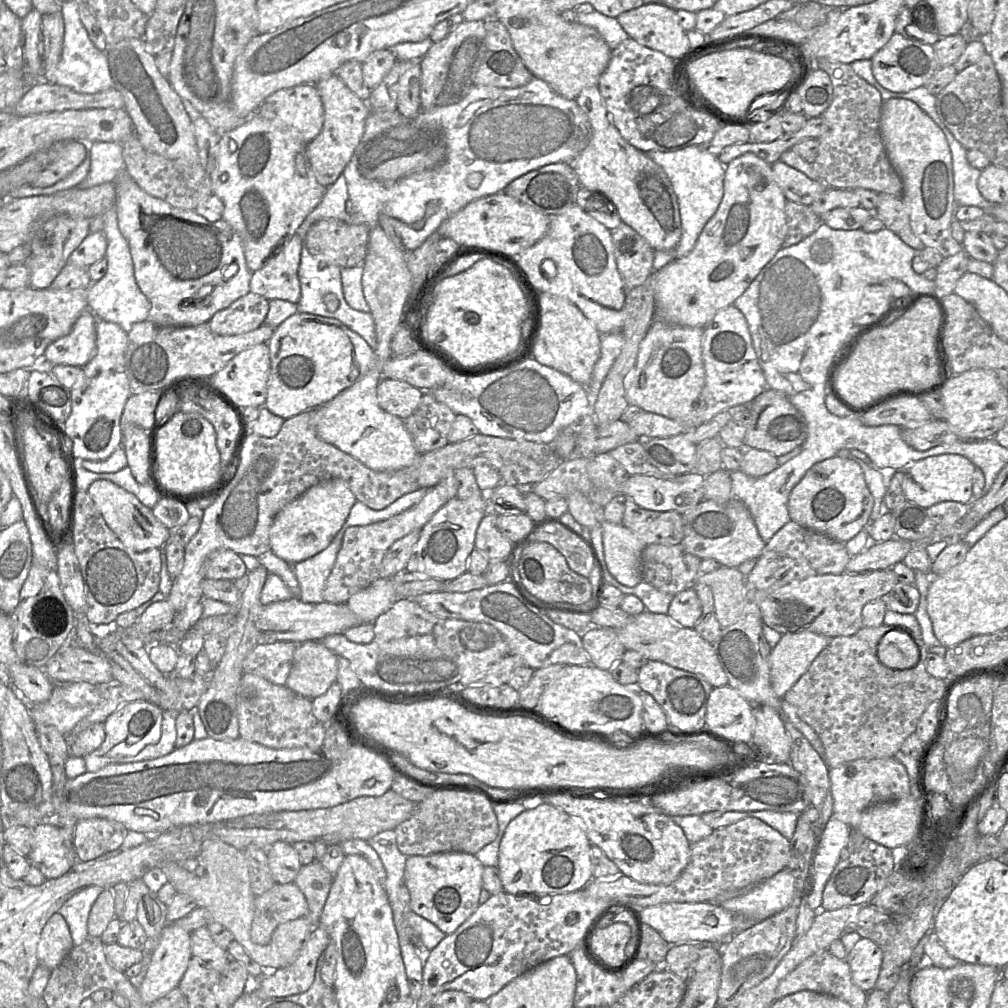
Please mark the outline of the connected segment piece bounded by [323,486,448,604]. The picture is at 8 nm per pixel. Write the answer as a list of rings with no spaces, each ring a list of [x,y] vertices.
[[[434,486],[420,502],[397,515],[369,525],[349,527],[326,580],[323,590],[324,601],[332,604],[346,603],[353,594],[367,588],[379,578],[383,557],[393,543],[415,530],[420,531],[447,501],[448,499]]]

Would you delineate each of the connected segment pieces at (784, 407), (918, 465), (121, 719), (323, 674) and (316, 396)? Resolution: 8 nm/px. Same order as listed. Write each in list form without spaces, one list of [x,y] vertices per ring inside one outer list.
[[[767,388],[748,407],[751,420],[744,437],[745,448],[767,451],[778,458],[806,441],[808,427],[805,418],[781,392]]]
[[[942,454],[927,457],[906,466],[902,489],[907,501],[921,507],[943,501],[956,501],[964,504],[972,502],[973,474],[976,466],[966,457],[959,454]]]
[[[147,700],[125,703],[104,721],[103,743],[83,757],[87,771],[95,772],[109,764],[139,762],[169,754],[175,748],[175,720],[176,713]]]
[[[320,641],[297,644],[285,686],[308,699],[324,694],[336,682],[338,656]]]
[[[297,312],[275,328],[267,344],[270,374],[264,406],[283,419],[327,403],[373,366],[374,349],[335,318]]]

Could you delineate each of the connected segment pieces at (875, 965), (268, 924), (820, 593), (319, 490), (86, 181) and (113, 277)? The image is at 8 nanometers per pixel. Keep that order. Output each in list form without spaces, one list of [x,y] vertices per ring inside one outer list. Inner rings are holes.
[[[861,938],[847,954],[846,961],[853,982],[866,992],[873,990],[883,962],[882,948],[869,938]]]
[[[296,884],[275,885],[256,896],[250,936],[254,943],[267,945],[276,927],[284,922],[305,917],[308,903]]]
[[[891,568],[859,574],[824,574],[795,580],[770,592],[761,601],[762,621],[780,634],[810,631],[831,638],[853,635],[863,627],[863,607],[888,594],[897,583],[897,576]]]
[[[340,479],[310,487],[276,514],[269,531],[271,551],[290,564],[315,556],[329,546],[356,501],[347,483]]]
[[[95,141],[91,144],[90,169],[87,176],[77,185],[90,188],[115,179],[126,171],[122,144],[119,142]]]
[[[112,207],[106,211],[102,215],[102,220],[107,238],[105,253],[107,271],[100,280],[93,282],[87,289],[88,309],[98,319],[115,323],[125,332],[129,333],[134,324],[147,320],[151,304],[136,282],[129,245],[118,226],[116,207]]]

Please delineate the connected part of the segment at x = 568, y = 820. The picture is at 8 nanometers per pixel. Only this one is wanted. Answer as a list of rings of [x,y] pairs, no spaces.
[[[541,804],[525,810],[506,827],[498,853],[504,892],[563,894],[584,889],[593,879],[591,842],[581,823],[563,810]]]

